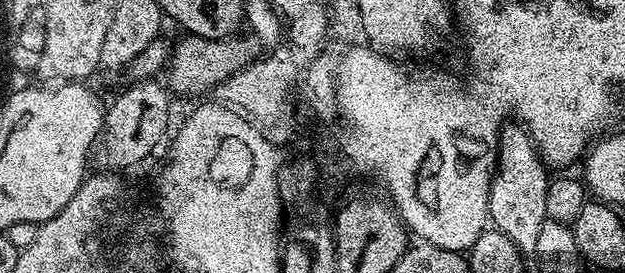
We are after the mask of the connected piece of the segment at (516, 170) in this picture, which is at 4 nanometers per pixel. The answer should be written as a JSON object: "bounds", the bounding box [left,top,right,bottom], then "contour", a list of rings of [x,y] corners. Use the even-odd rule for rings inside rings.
{"bounds":[487,121,549,257],"contour":[[[515,121],[508,122],[499,132],[499,158],[495,176],[491,178],[487,214],[494,230],[505,233],[524,257],[535,255],[541,225],[548,220],[548,182],[549,168],[535,148],[527,128]]]}

